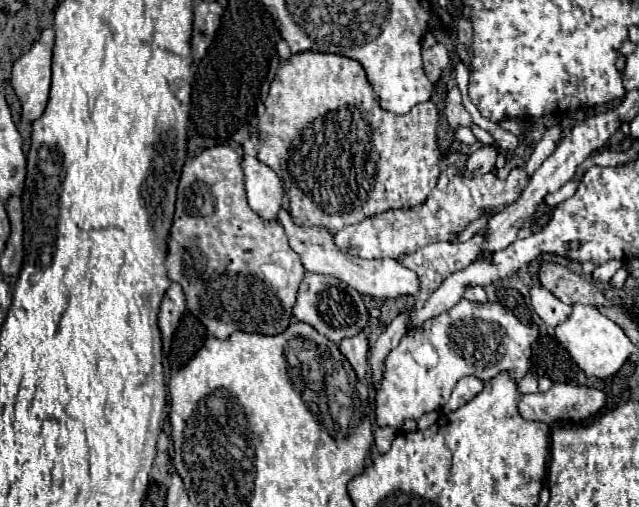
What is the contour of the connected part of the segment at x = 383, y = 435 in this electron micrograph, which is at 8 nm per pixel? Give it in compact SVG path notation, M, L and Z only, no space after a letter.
M377 427L375 429L375 445L379 449L379 453L387 453L393 439L395 439L397 431L393 427Z

